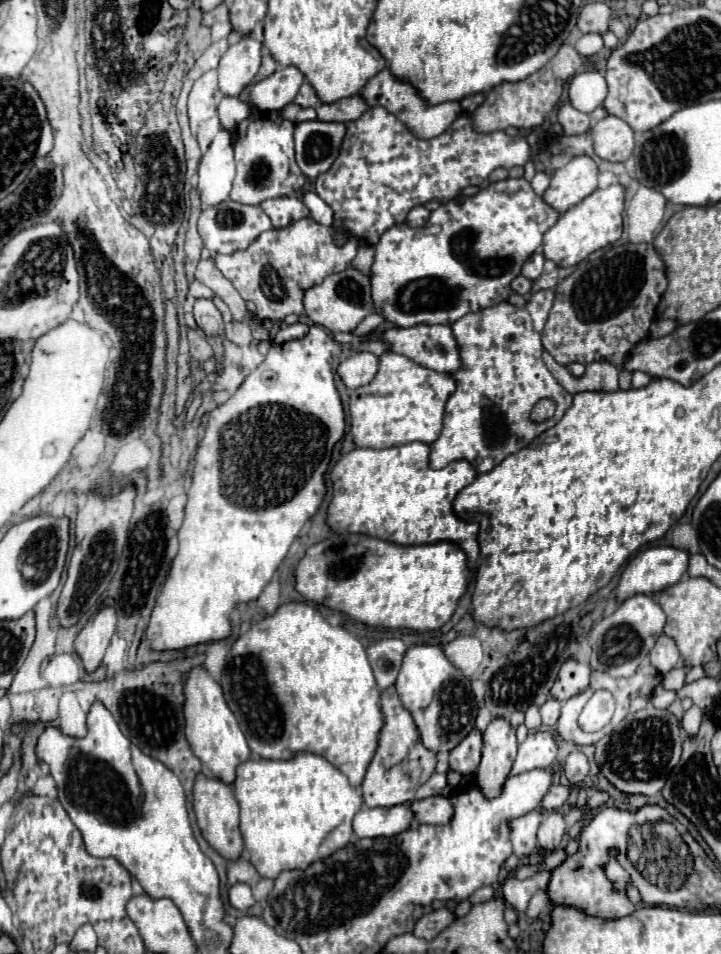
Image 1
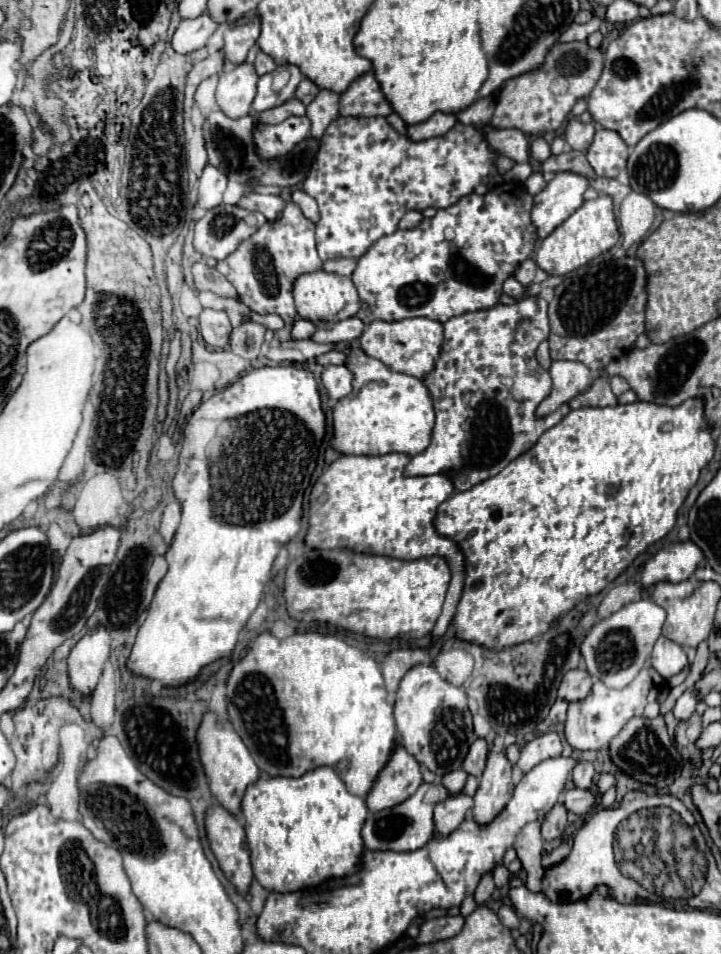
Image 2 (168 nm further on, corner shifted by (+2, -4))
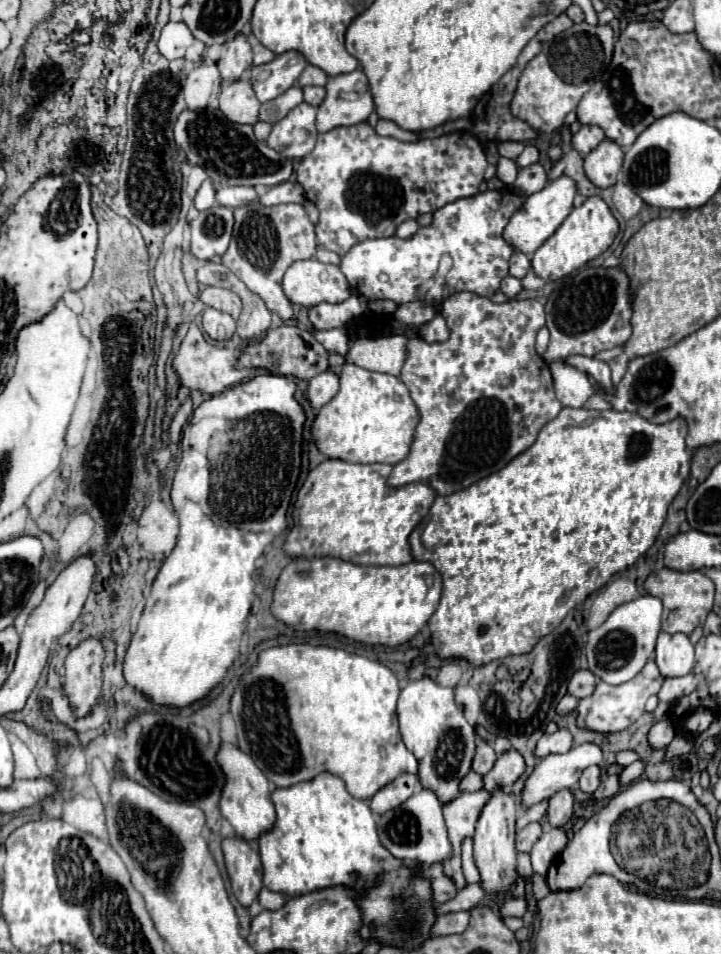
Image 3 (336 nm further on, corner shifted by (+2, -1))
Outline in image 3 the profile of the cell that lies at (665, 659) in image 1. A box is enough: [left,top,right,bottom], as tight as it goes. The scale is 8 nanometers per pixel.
[657,633,695,677]

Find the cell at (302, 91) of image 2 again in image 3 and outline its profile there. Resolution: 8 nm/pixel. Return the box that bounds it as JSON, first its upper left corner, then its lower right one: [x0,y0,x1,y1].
[299,65,327,85]

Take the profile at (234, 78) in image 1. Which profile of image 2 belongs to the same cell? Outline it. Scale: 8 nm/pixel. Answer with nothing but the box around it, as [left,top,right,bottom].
[217,64,257,118]

